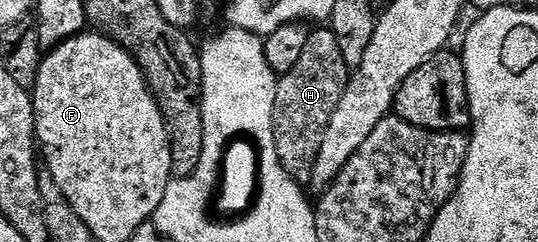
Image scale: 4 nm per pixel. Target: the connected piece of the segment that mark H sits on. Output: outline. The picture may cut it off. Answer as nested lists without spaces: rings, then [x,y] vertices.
[[[317,26],[310,31],[299,62],[278,79],[273,103],[273,137],[279,162],[293,180],[312,181],[323,134],[331,122],[331,114],[335,114],[335,106],[339,106],[339,98],[343,98],[343,90],[349,85],[350,75],[351,69],[343,62],[335,34],[328,26]]]

